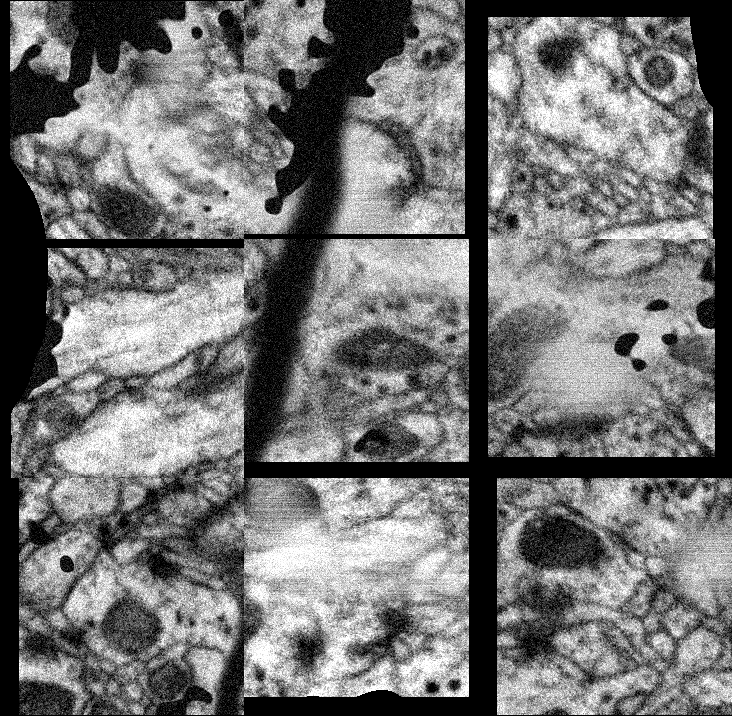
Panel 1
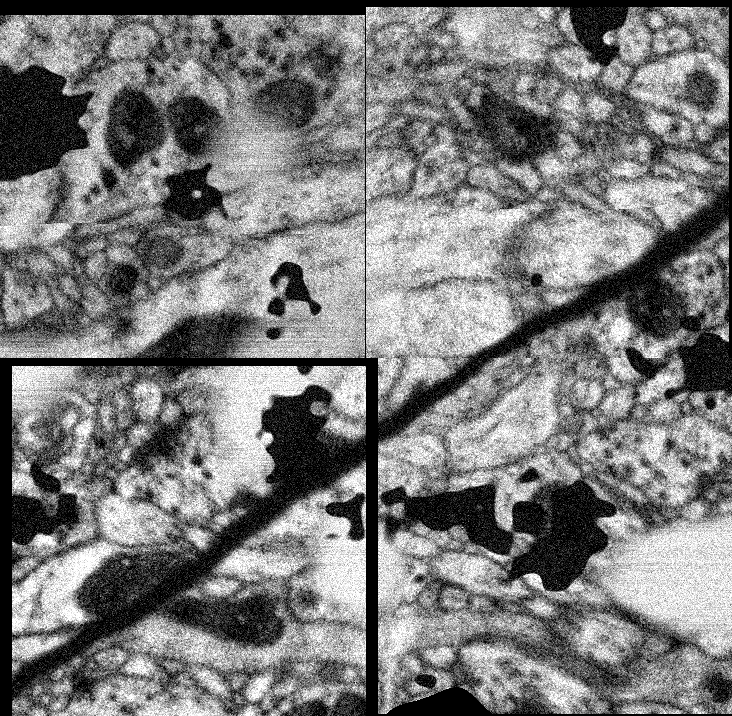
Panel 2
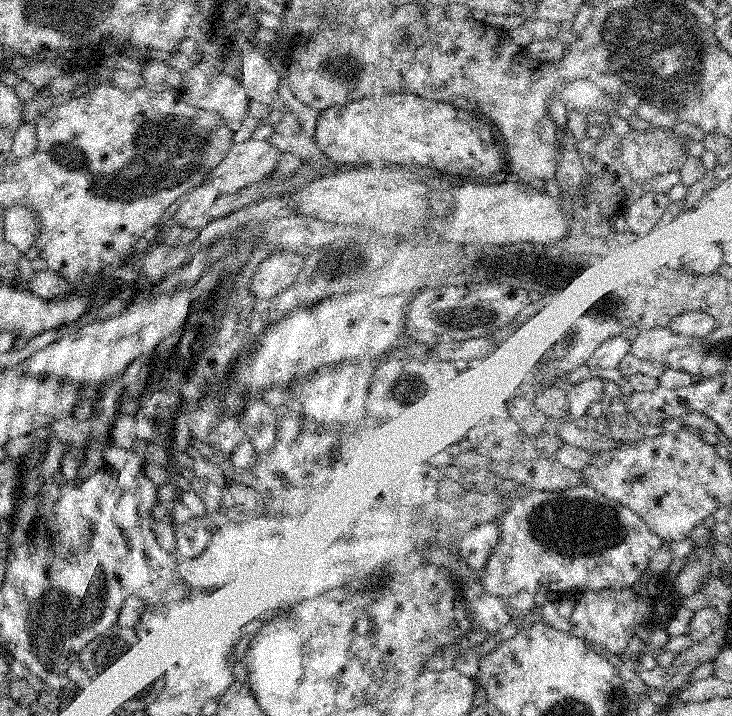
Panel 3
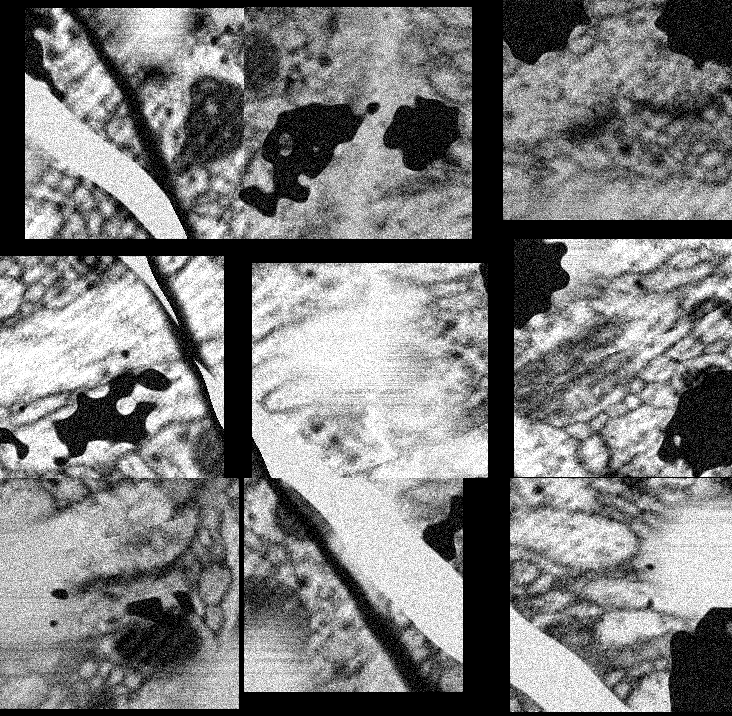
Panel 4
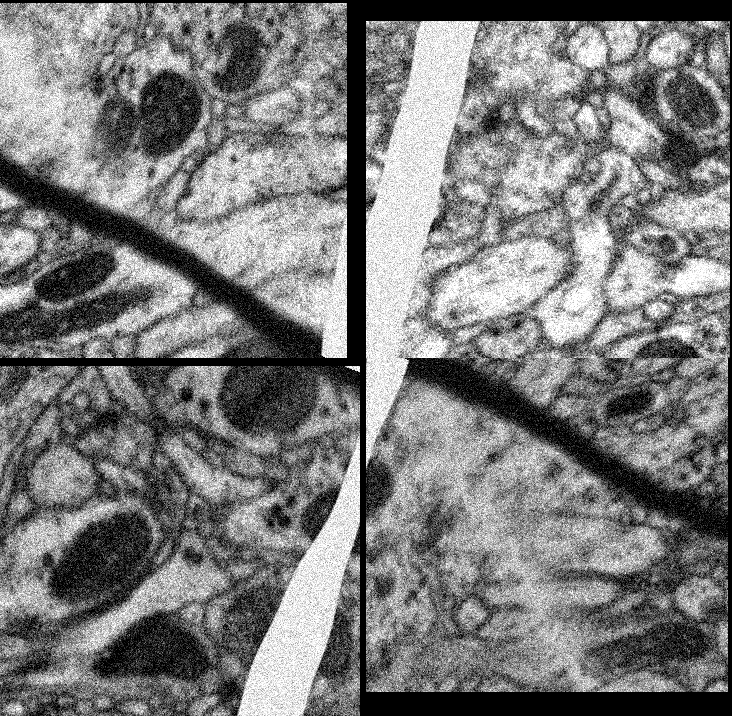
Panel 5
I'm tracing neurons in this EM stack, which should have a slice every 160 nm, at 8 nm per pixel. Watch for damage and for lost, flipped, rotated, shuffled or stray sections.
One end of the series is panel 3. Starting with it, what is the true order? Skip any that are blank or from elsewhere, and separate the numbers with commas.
3, 1, 4, 5, 2

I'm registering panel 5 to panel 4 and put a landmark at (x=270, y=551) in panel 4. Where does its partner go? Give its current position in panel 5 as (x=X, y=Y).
(x=282, y=554)

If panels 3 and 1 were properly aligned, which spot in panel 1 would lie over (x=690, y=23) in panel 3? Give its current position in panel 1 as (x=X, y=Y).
(x=610, y=59)

